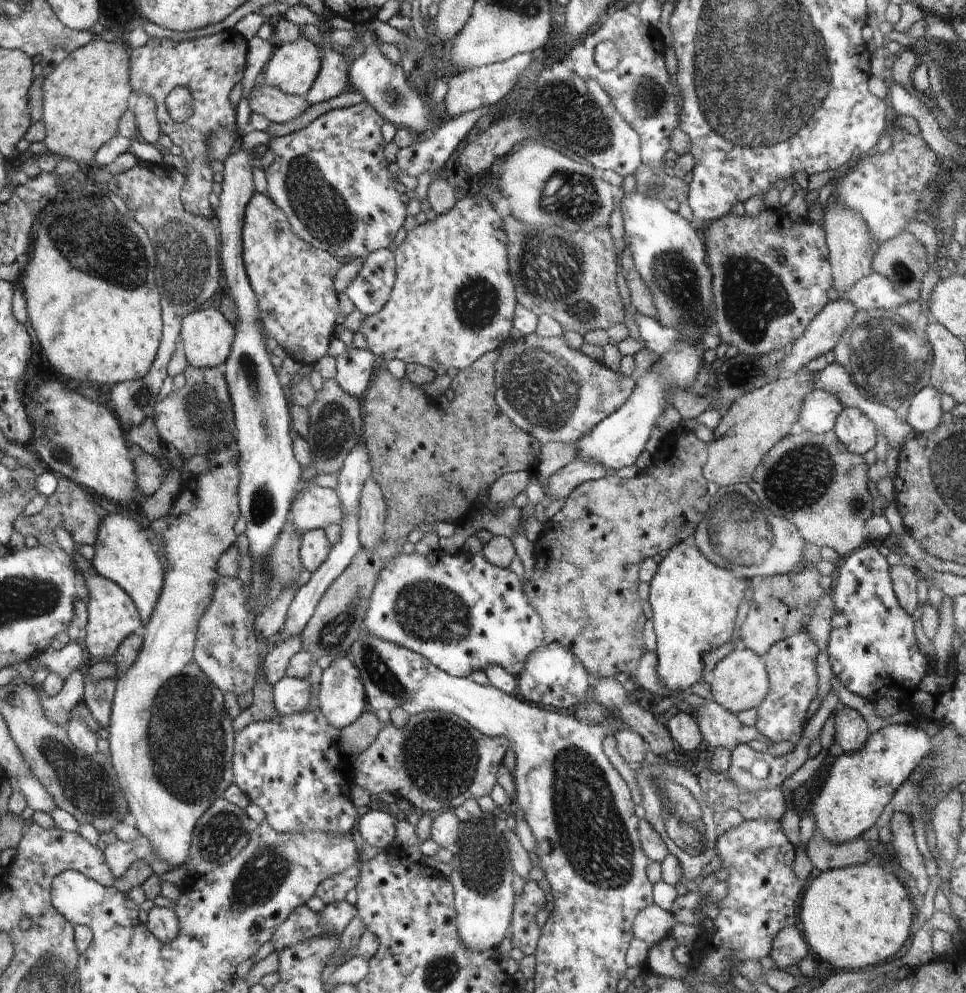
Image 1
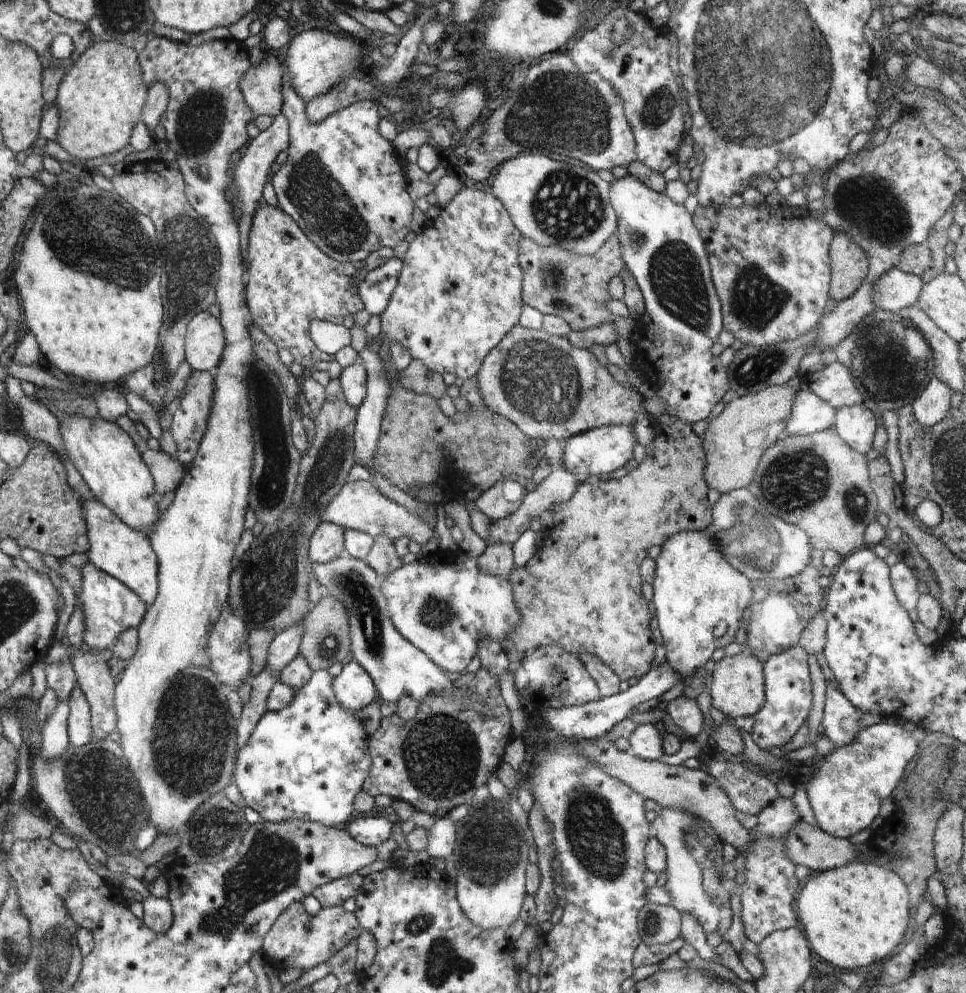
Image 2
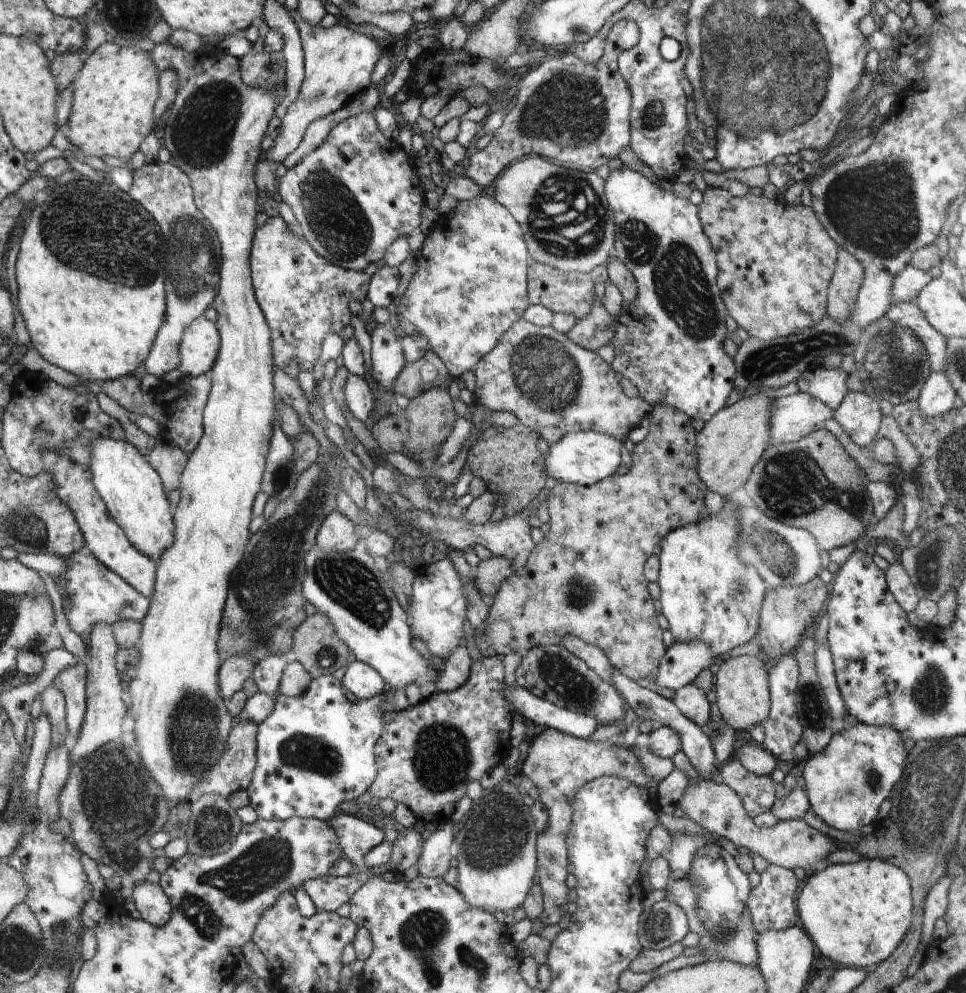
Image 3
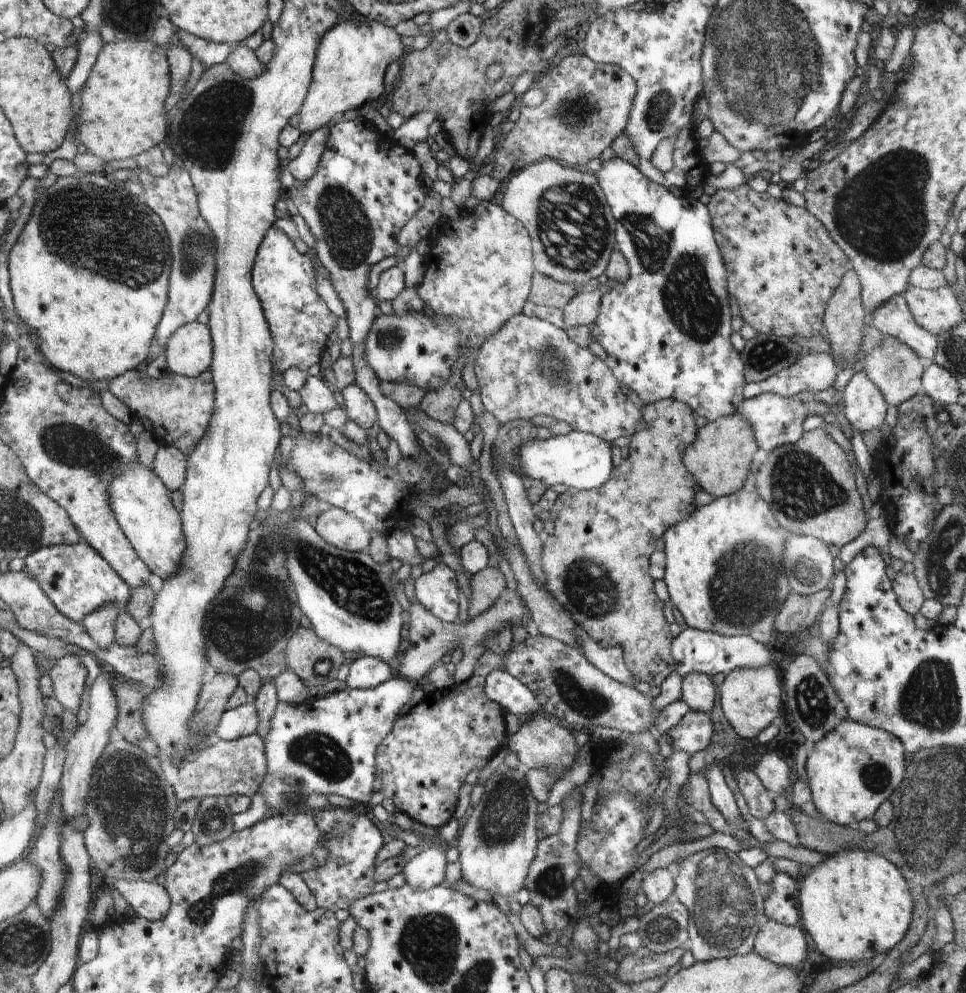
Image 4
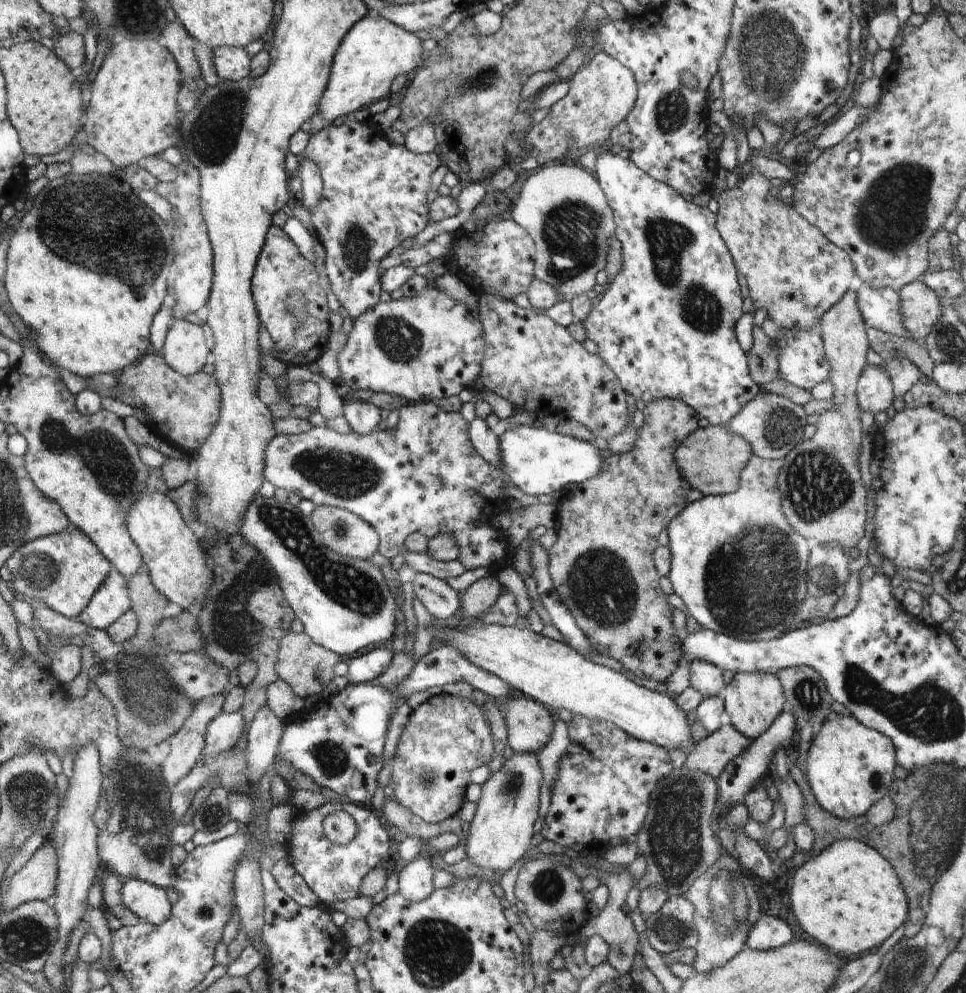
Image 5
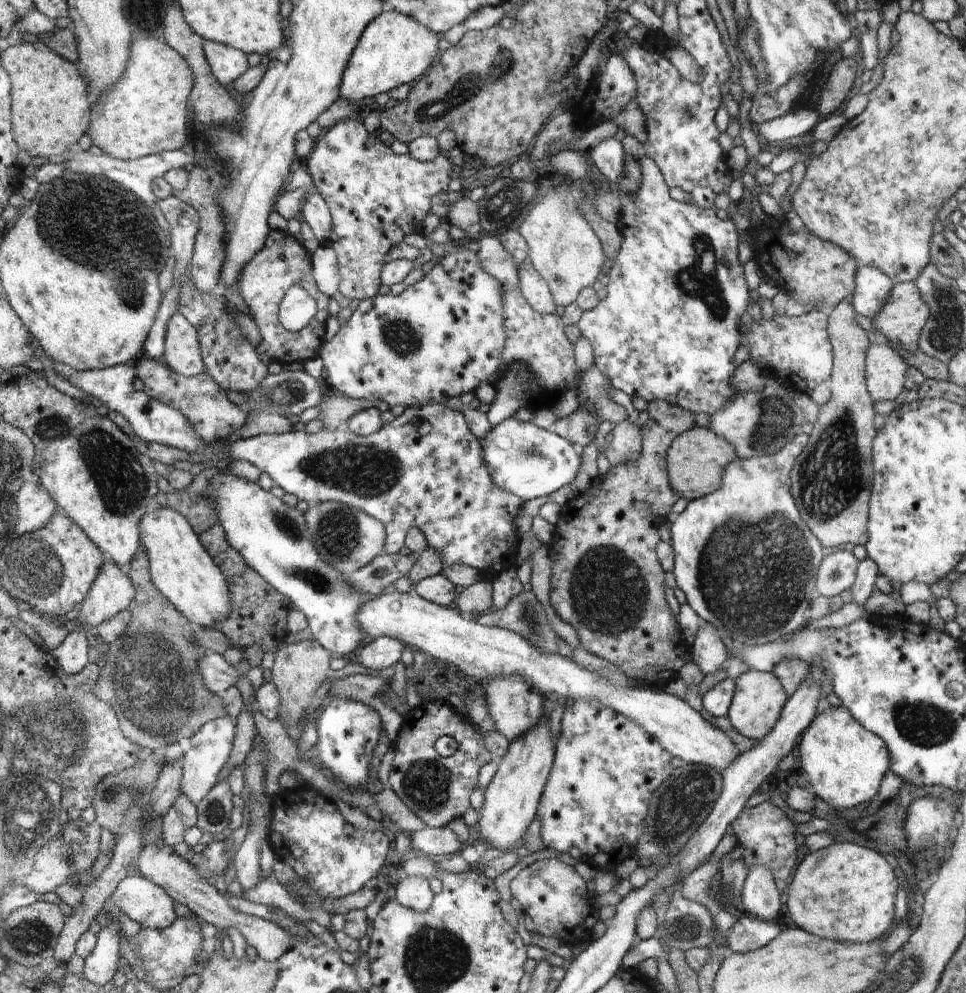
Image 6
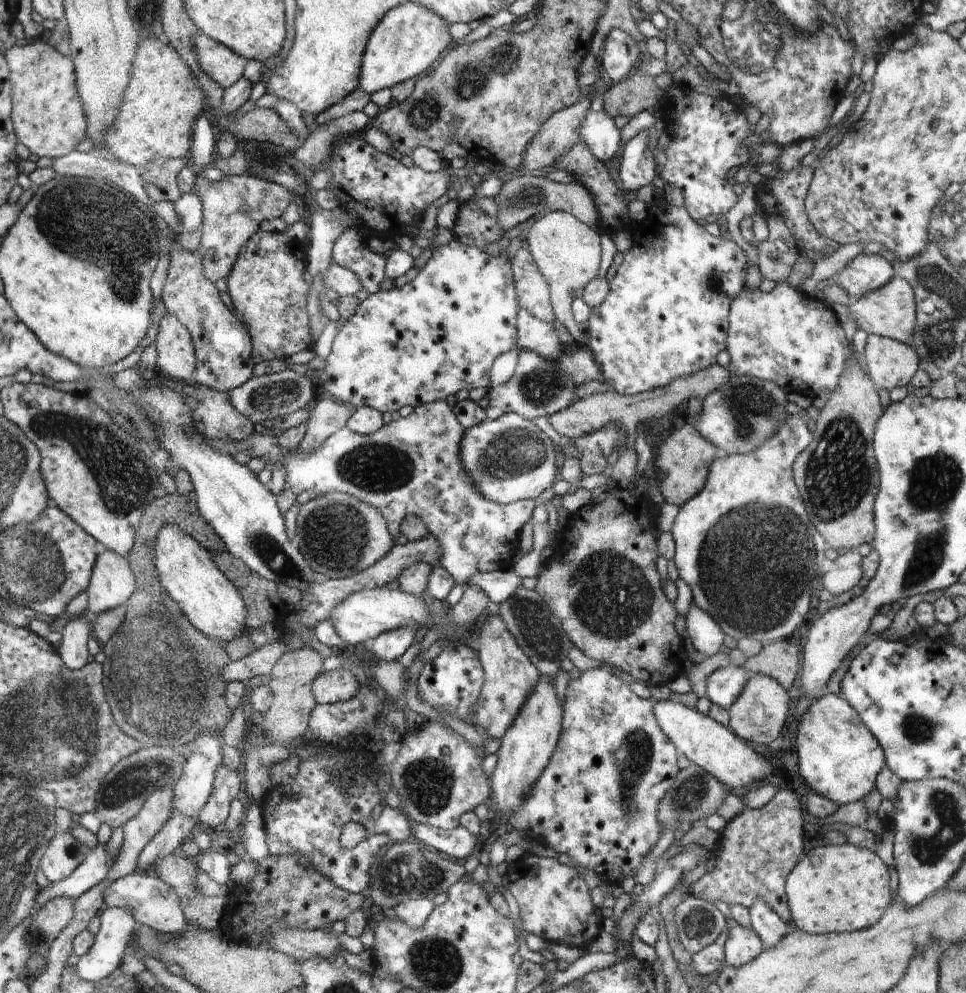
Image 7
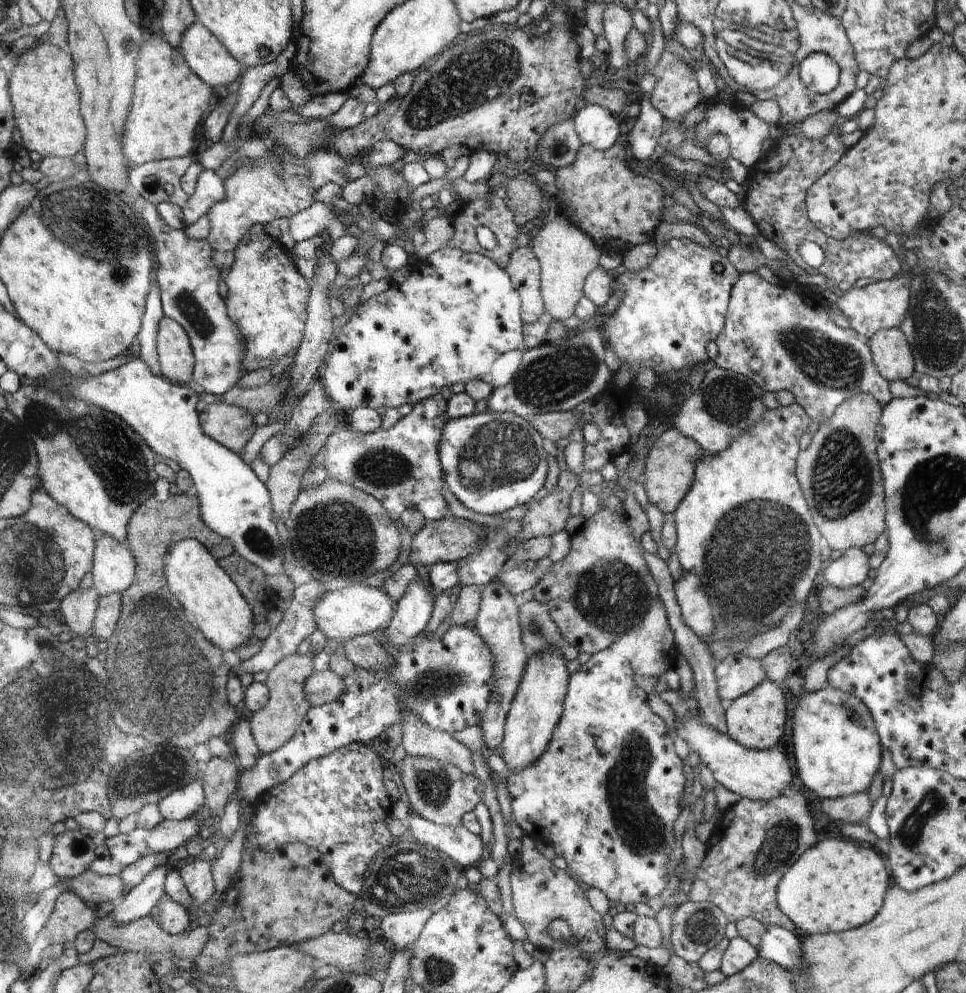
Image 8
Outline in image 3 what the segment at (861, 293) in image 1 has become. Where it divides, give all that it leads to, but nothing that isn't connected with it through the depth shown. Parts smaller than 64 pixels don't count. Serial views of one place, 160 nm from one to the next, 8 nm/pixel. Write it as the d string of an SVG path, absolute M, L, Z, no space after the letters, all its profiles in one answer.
M906 265L896 276L893 282L893 302L900 301L915 302L920 291L933 278L925 270Z

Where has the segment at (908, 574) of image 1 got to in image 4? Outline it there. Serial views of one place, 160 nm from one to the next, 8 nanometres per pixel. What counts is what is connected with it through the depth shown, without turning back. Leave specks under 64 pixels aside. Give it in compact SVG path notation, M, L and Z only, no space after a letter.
M905 563L891 582L899 605L912 616L919 612L926 599L913 570L912 563Z

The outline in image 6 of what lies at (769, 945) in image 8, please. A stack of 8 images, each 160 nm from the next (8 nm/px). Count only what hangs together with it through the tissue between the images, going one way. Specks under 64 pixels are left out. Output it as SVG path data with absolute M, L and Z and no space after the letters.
M756 864L756 866L752 866L752 868L747 870L741 900L742 913L754 916L754 918L760 918L760 920L779 920L779 914L783 912L780 894L778 894L774 876L768 868L764 868L764 866L760 866L760 864Z

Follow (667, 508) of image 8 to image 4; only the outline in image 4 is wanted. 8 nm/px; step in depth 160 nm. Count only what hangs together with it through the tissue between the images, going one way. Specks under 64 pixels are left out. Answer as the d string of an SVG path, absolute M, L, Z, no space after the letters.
M739 415L722 417L697 430L697 435L683 454L683 462L703 490L720 498L738 492L752 467L753 454L759 449L752 427Z

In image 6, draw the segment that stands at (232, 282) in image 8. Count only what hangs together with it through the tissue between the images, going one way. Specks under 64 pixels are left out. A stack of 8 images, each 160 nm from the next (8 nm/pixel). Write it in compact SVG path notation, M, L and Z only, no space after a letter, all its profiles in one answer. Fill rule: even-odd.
M272 230L268 234L266 245L259 252L256 258L252 258L248 270L244 270L244 278L240 278L238 286L238 292L246 306L250 308L252 318L262 336L262 342L255 351L264 362L276 361L282 365L305 363L316 358L324 345L329 297L318 288L314 280L308 252L302 248L302 244L294 238L294 235L282 230ZM295 285L302 286L314 298L318 310L308 326L298 332L289 332L280 324L278 312L285 293Z

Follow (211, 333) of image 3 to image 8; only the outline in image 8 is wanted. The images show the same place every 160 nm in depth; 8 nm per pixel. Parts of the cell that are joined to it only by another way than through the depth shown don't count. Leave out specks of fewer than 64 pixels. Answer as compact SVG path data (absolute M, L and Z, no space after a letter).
M163 317L156 338L160 372L168 381L188 384L192 380L194 356L187 332L176 320Z

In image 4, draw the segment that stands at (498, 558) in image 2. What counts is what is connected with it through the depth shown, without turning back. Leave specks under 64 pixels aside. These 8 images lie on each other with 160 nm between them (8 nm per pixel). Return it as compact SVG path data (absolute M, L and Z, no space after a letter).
M487 566L480 573L471 576L471 598L468 607L468 620L486 612L500 597L506 587L502 571Z

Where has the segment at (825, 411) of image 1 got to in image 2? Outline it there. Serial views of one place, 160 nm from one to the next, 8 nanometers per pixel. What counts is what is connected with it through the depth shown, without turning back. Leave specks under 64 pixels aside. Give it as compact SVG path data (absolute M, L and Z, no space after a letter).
M810 390L795 394L784 434L811 435L833 426L837 410Z

